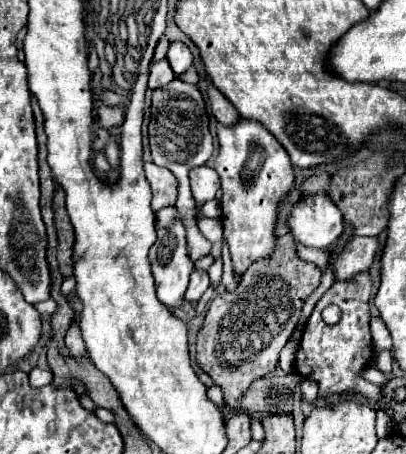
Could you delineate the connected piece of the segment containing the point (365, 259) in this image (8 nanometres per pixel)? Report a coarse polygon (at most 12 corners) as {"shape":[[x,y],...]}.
{"shape":[[354,237],[340,255],[330,251],[336,279],[372,267],[378,237]]}

